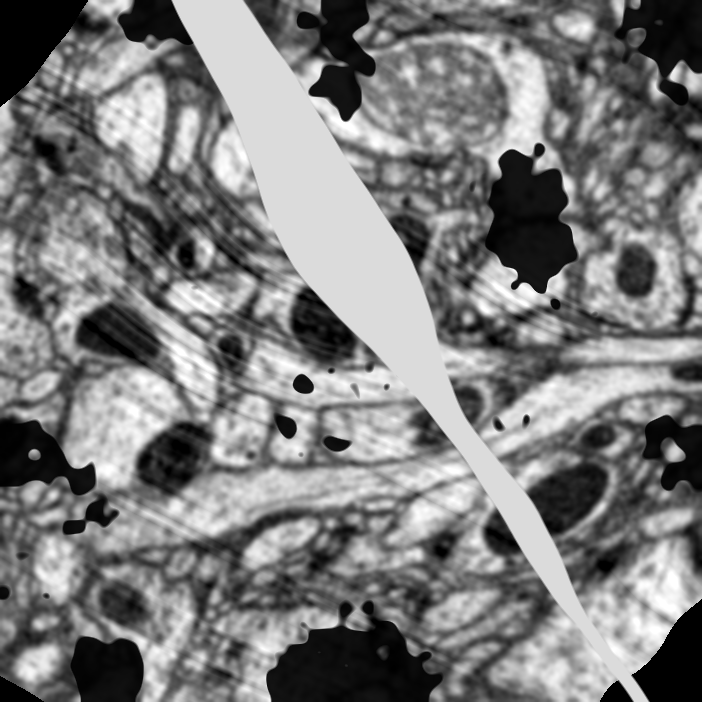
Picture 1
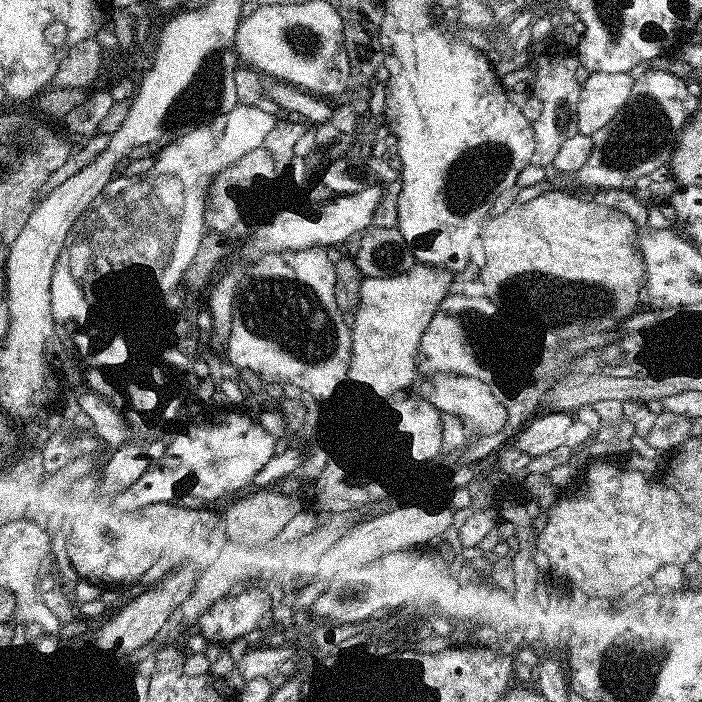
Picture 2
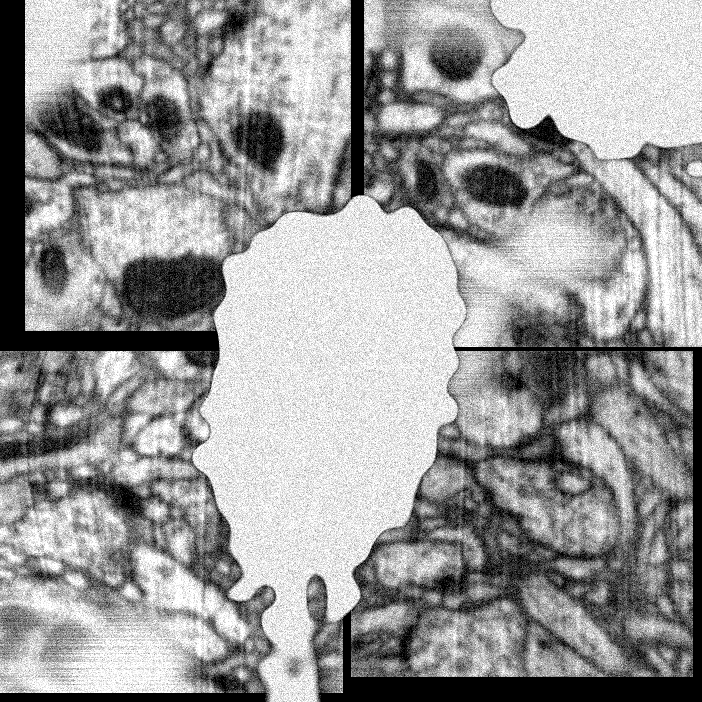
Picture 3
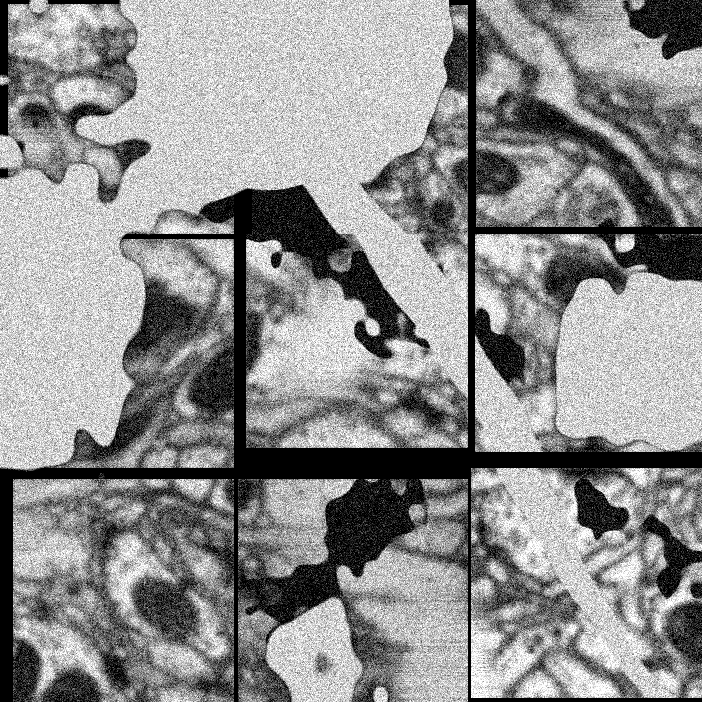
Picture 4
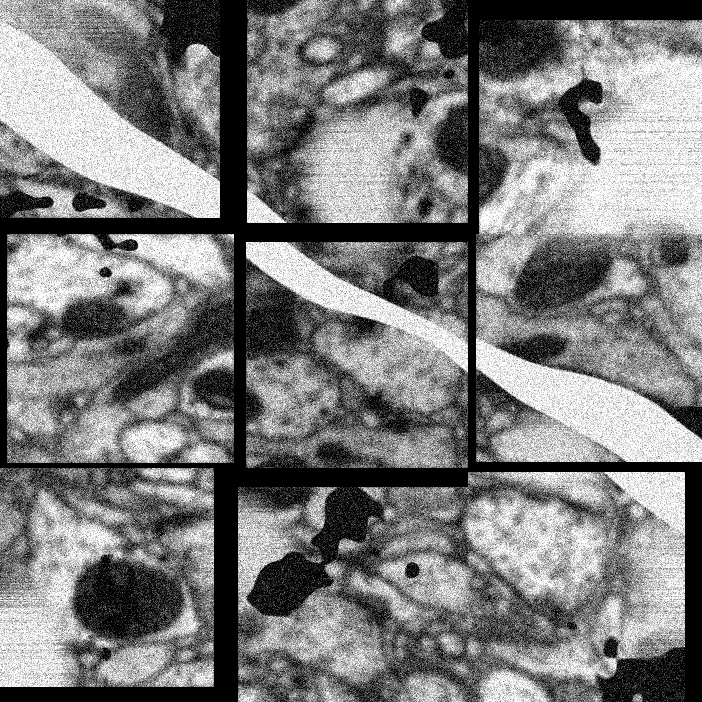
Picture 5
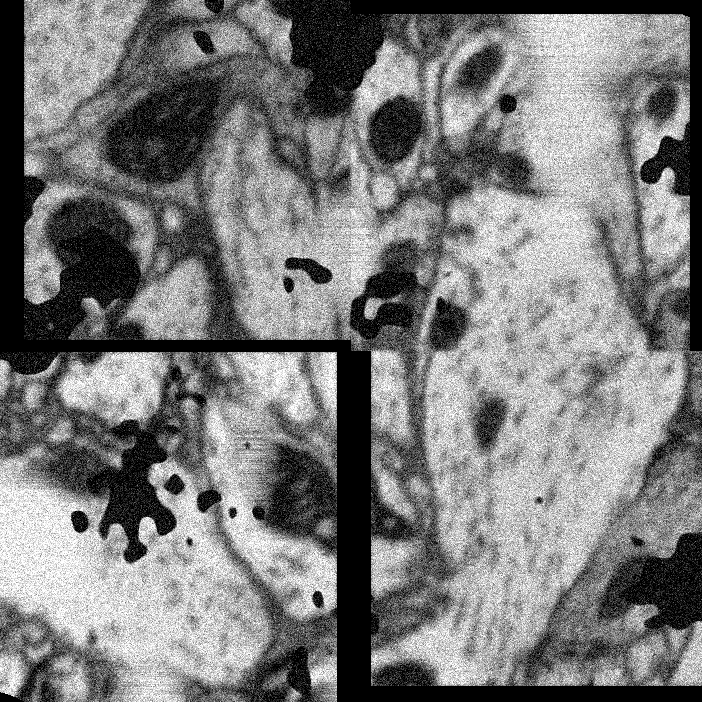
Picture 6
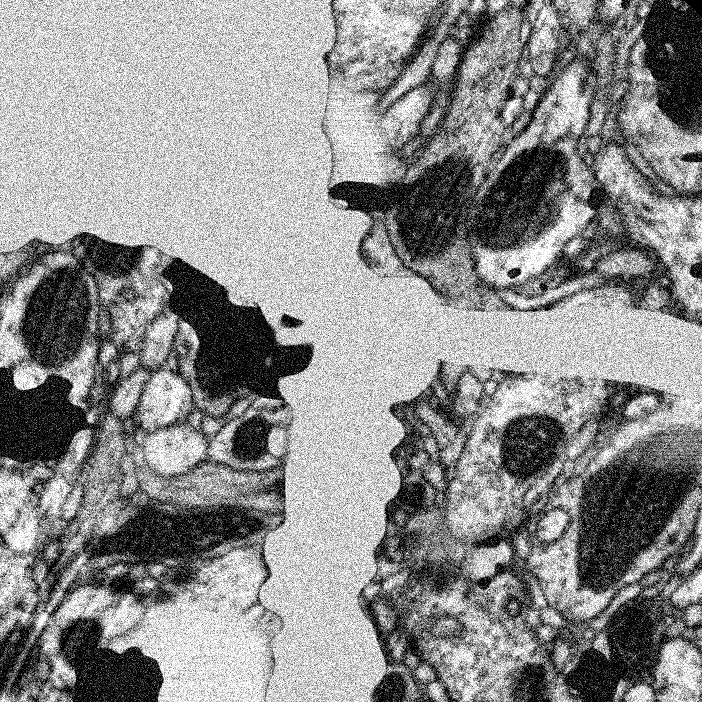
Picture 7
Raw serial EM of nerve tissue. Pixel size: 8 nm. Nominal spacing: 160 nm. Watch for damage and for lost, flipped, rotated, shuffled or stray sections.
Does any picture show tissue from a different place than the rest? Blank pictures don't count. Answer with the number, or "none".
6

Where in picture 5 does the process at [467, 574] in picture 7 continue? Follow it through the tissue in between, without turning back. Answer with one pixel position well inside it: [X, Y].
[359, 84]

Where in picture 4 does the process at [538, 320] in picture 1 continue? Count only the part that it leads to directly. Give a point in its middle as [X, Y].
[445, 537]

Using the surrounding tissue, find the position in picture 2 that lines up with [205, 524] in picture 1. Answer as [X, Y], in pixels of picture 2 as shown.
[565, 365]

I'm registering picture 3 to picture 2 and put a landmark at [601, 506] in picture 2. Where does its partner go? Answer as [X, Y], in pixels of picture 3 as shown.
[105, 514]

